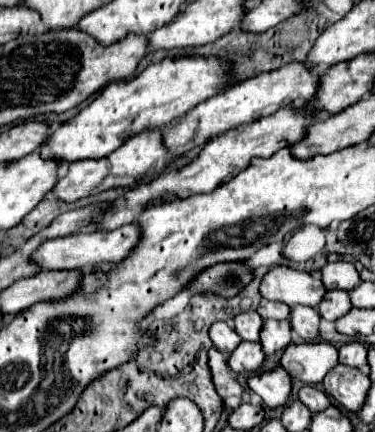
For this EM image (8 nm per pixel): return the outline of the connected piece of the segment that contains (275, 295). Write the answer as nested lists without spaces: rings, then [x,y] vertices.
[[[277,265],[271,269],[259,287],[261,295],[271,301],[281,301],[287,305],[309,305],[317,307],[325,297],[325,285],[313,279],[305,271],[297,271],[289,265]]]

